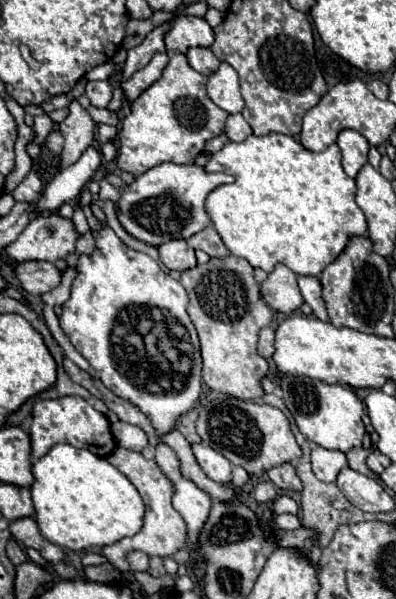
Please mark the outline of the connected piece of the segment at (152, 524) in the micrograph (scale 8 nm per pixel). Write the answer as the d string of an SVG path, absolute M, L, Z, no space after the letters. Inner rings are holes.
M116 447L108 457L106 457L118 471L122 471L130 483L140 491L140 495L144 497L146 503L146 517L144 517L144 527L142 531L138 531L132 537L120 539L114 545L106 545L102 547L102 555L110 561L112 567L116 567L120 573L132 573L130 563L128 563L128 553L132 551L144 551L150 557L158 555L158 557L168 557L174 555L178 549L184 547L186 541L186 521L182 519L182 515L172 507L172 495L174 495L174 483L160 471L156 461L148 461L142 457L142 453L124 449L124 447Z

